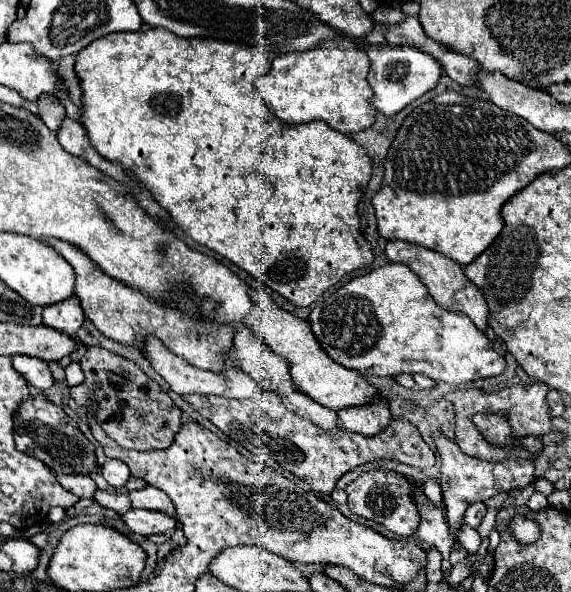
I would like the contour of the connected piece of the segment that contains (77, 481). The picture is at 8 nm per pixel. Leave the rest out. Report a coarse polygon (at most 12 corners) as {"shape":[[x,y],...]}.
{"shape":[[58,476],[58,482],[80,498],[92,498],[96,482],[90,476]]}

